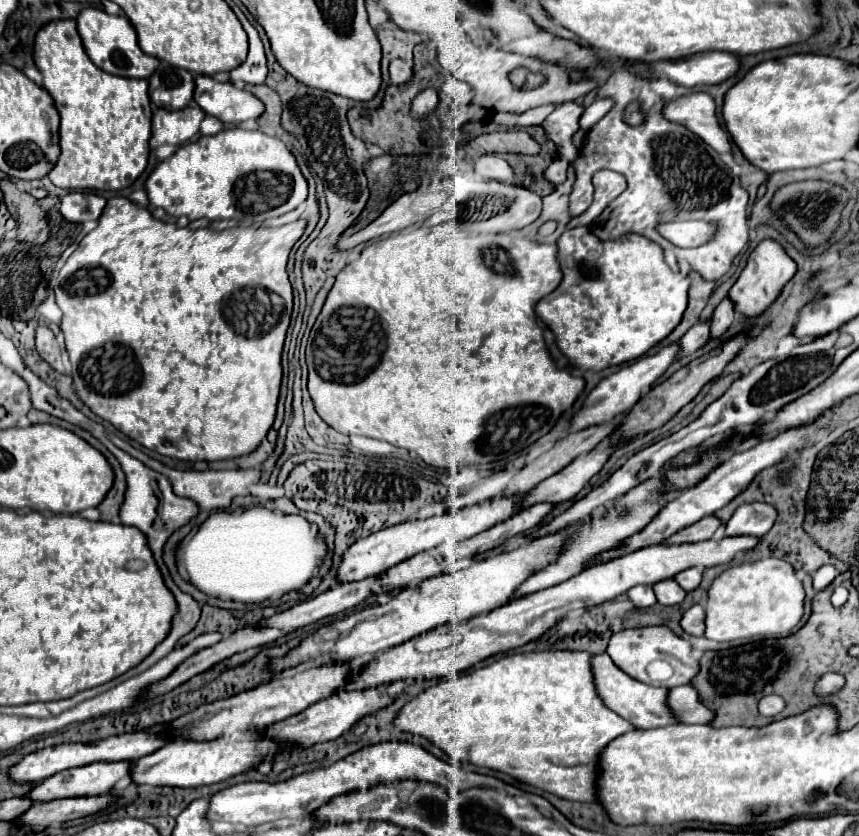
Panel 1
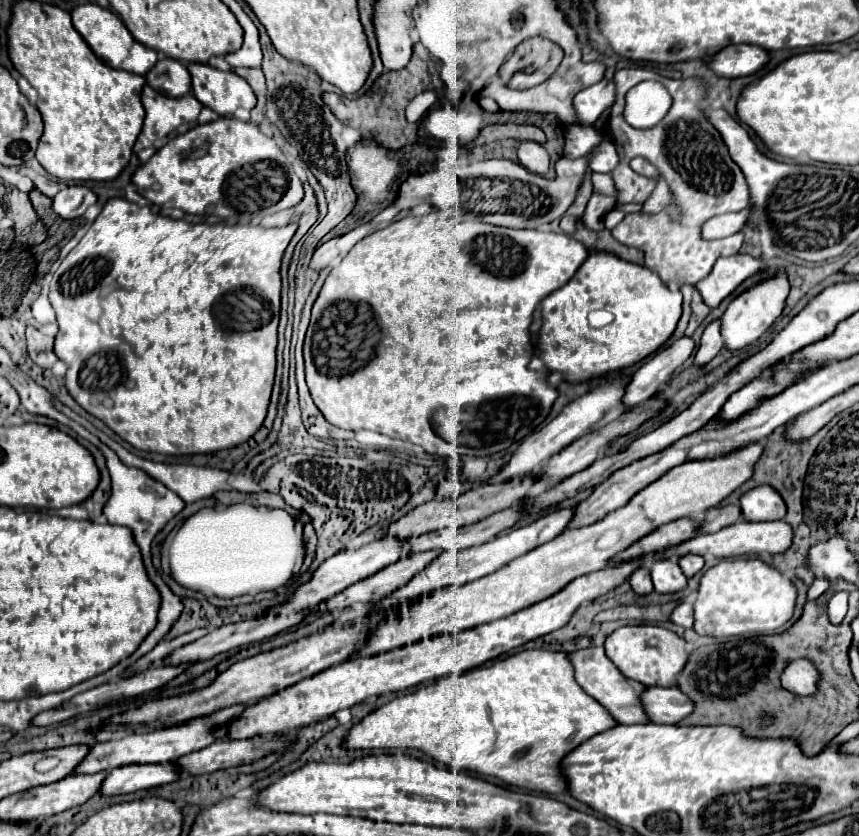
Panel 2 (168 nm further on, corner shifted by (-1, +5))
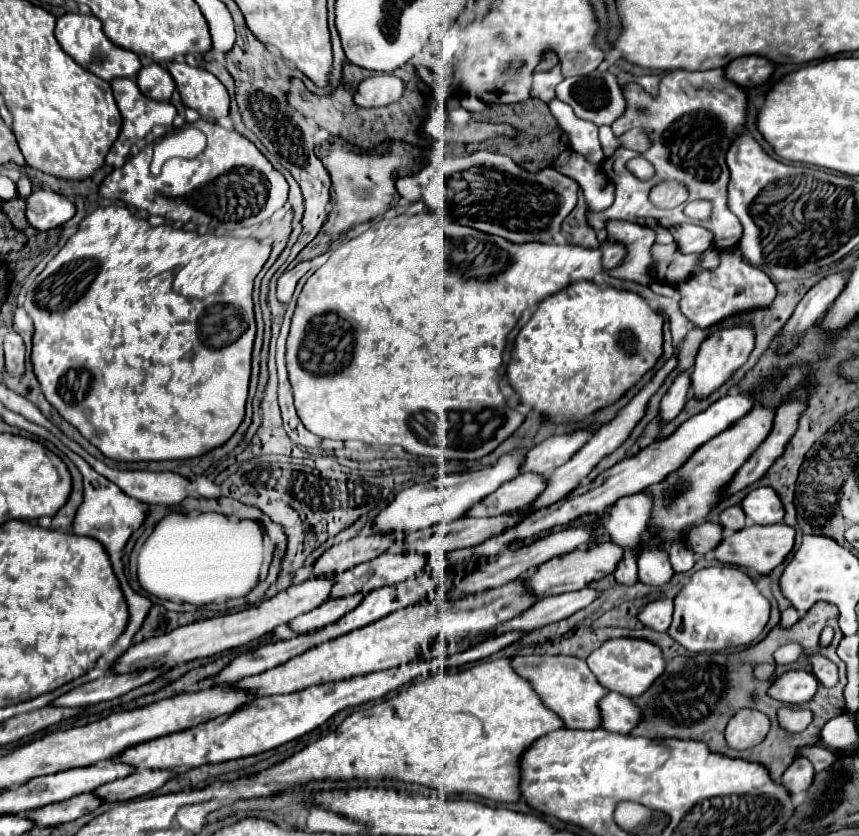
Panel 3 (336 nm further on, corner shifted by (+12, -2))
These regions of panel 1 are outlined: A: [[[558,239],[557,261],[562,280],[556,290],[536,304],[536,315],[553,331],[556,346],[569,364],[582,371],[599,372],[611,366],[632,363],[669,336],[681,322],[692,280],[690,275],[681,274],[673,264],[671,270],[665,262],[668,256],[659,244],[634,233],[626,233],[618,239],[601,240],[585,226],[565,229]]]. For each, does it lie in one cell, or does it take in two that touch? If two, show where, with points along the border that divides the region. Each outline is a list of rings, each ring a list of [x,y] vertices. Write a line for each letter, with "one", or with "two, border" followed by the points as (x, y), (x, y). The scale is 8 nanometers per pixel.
A: one

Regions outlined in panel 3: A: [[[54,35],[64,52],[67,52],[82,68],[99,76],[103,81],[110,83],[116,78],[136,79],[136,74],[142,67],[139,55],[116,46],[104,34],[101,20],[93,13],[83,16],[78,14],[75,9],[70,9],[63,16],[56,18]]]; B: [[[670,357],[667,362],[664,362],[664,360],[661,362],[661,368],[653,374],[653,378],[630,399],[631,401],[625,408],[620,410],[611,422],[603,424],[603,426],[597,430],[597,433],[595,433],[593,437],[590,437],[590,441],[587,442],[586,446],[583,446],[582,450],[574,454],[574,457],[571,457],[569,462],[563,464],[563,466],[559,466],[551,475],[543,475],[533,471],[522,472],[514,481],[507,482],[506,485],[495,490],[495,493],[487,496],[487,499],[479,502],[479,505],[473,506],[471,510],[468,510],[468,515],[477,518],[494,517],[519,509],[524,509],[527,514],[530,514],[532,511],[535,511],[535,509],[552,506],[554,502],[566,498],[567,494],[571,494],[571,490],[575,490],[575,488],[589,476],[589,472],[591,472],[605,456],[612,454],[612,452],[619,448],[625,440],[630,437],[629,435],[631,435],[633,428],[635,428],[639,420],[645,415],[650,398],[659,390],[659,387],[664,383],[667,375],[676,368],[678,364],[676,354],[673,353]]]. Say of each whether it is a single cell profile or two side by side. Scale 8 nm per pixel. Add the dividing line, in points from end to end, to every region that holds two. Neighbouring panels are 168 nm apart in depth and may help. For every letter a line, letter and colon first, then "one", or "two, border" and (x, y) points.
A: one
B: two, border (548, 475), (546, 477), (545, 489), (526, 510)

